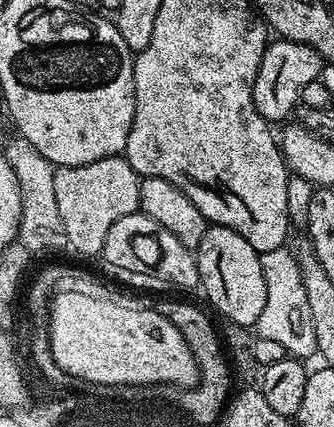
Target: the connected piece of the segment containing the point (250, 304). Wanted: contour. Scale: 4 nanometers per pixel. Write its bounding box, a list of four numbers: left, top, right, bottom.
[194,224,265,329]

